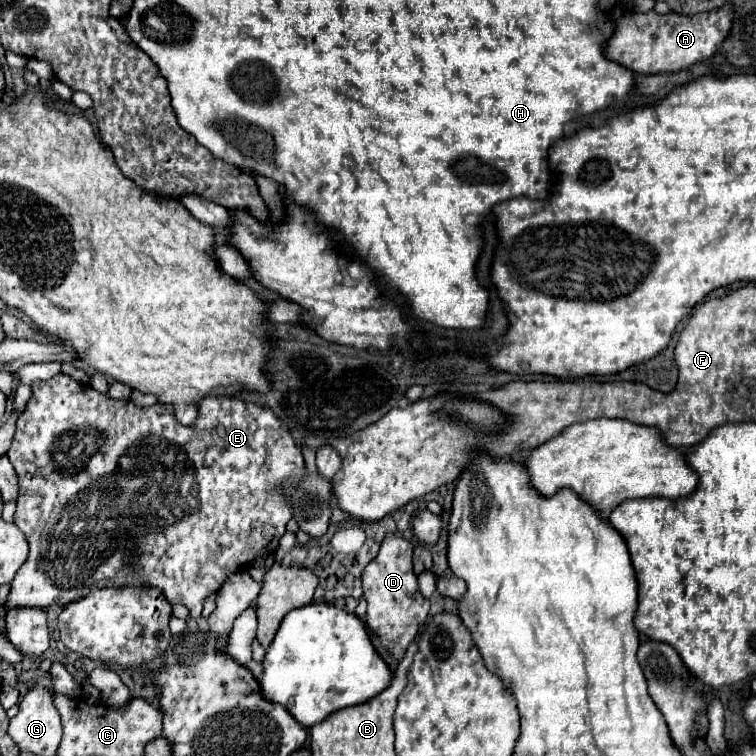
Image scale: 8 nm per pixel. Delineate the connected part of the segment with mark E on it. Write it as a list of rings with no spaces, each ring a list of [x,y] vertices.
[[[64,373],[48,379],[32,383],[32,397],[26,405],[26,411],[18,417],[16,435],[8,449],[8,459],[14,465],[20,479],[20,495],[16,501],[14,523],[26,535],[30,543],[30,555],[26,563],[18,569],[14,581],[10,583],[10,595],[6,599],[6,607],[40,607],[46,609],[50,605],[68,605],[72,601],[82,599],[90,589],[104,587],[158,587],[170,603],[180,603],[188,607],[190,617],[200,617],[202,601],[216,593],[228,575],[240,571],[250,561],[258,557],[268,557],[278,547],[280,537],[286,531],[286,523],[290,521],[290,505],[280,495],[278,487],[288,477],[300,477],[306,469],[302,451],[296,445],[290,431],[274,417],[274,413],[262,405],[240,401],[236,397],[206,397],[198,403],[200,413],[198,419],[186,427],[174,417],[172,405],[156,403],[152,407],[138,407],[128,399],[112,399],[108,393],[96,391],[92,385],[80,383]]]

